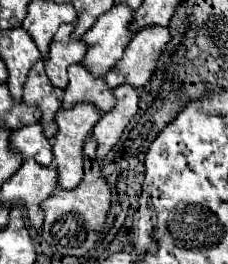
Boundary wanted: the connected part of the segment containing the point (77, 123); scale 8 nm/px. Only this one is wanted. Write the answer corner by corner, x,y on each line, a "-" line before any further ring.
79,103
73,109
59,109
55,115
55,123
59,127
55,139
53,139
53,165
57,169
57,187
63,191
71,191
79,185
83,179
83,141
87,139
93,125
99,121
101,113
89,105

